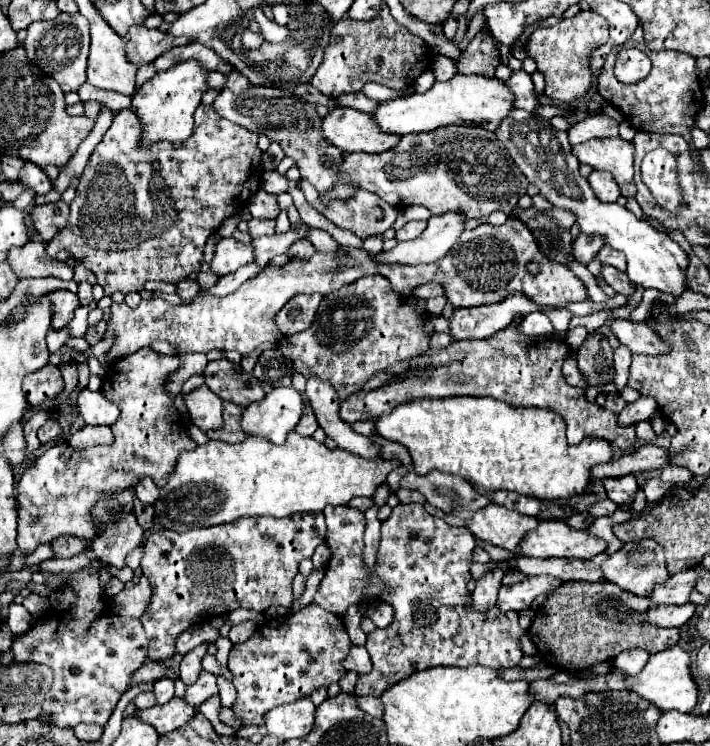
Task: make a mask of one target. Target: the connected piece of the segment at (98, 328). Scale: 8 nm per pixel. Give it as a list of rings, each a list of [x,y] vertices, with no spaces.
[[[104,320],[102,322],[98,322],[98,324],[94,324],[94,326],[90,326],[88,328],[88,332],[84,334],[84,338],[86,338],[86,342],[90,344],[90,346],[94,346],[94,344],[98,344],[102,338],[104,338],[104,334],[106,334],[107,324]]]

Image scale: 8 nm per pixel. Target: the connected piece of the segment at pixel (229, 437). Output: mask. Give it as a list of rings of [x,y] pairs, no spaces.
[[[222,402],[224,406],[224,426],[220,430],[208,430],[206,436],[210,440],[222,440],[222,442],[242,442],[248,438],[248,434],[244,434],[240,430],[240,414],[242,414],[242,406],[236,406],[232,402]]]

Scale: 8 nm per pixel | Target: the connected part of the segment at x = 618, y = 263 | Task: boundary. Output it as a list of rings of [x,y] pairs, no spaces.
[[[606,244],[606,246],[602,246],[602,250],[598,252],[598,258],[600,258],[600,262],[602,262],[602,264],[614,266],[614,268],[618,268],[618,270],[626,270],[626,256],[624,256],[624,254],[620,254],[618,250],[610,248],[608,244]]]

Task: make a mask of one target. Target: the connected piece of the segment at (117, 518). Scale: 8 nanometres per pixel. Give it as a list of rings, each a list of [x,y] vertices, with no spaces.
[[[126,488],[118,496],[104,496],[104,498],[100,498],[100,502],[94,506],[92,516],[94,516],[94,522],[98,526],[98,536],[96,536],[96,540],[90,542],[90,548],[96,552],[96,556],[104,564],[112,564],[116,568],[126,566],[124,564],[124,558],[136,546],[142,544],[142,536],[144,536],[144,530],[136,522],[136,516],[134,516],[134,490],[132,488]]]

